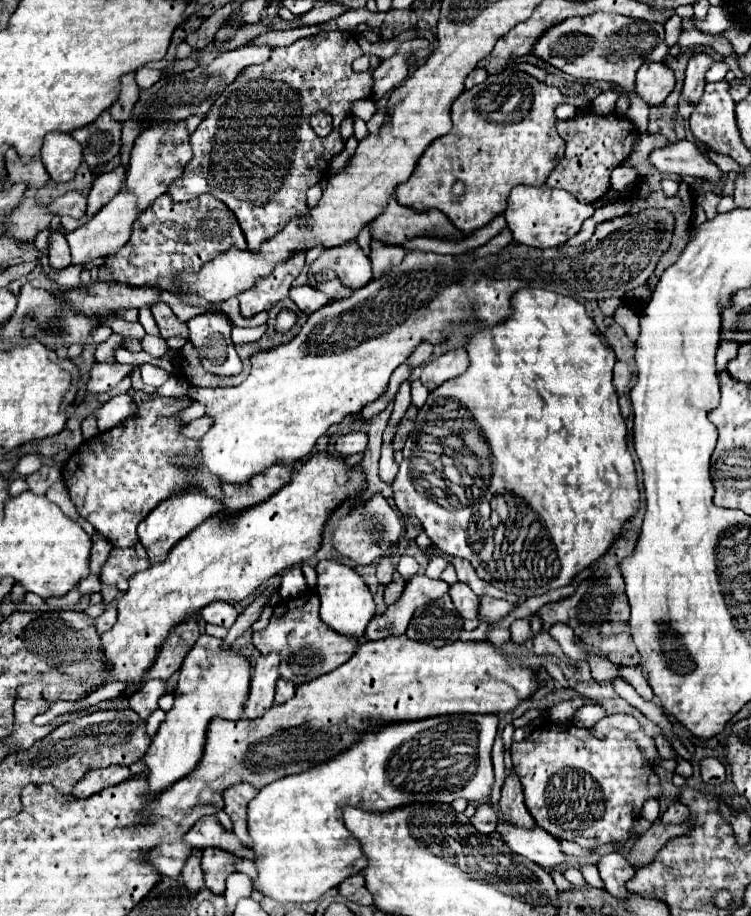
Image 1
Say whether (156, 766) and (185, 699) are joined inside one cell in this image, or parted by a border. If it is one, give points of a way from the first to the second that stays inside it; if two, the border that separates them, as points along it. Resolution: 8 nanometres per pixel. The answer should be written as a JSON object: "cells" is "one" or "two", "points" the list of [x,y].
{"cells":"one","points":[[159,769],[171,759]]}

